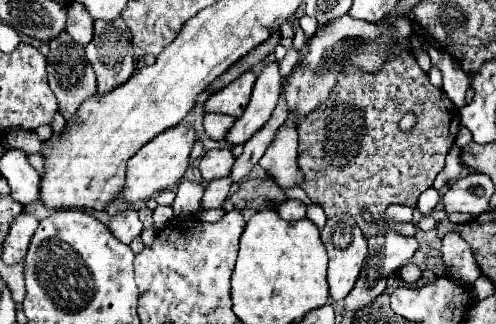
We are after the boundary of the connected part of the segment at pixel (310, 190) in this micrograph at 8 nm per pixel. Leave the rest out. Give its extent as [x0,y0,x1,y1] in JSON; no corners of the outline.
[297,52,459,238]

